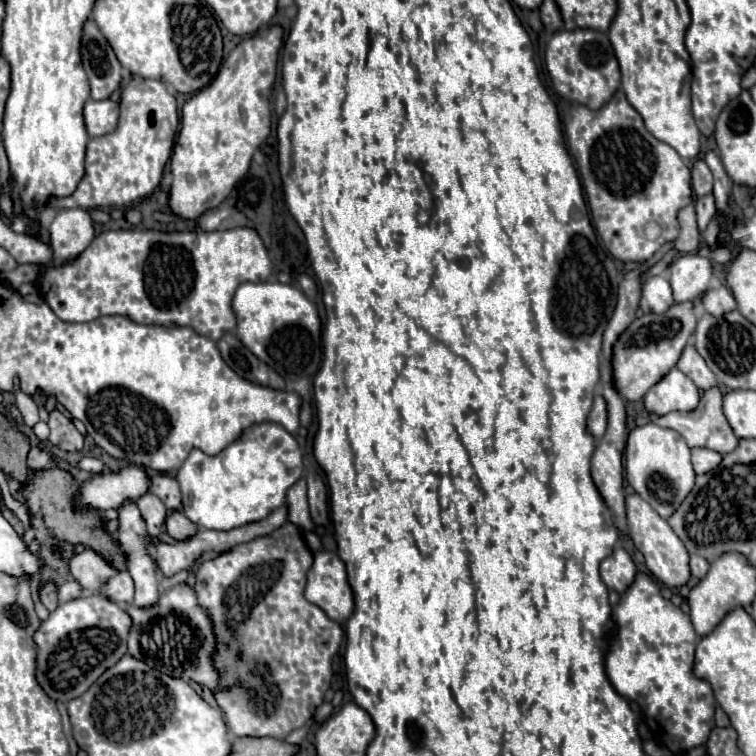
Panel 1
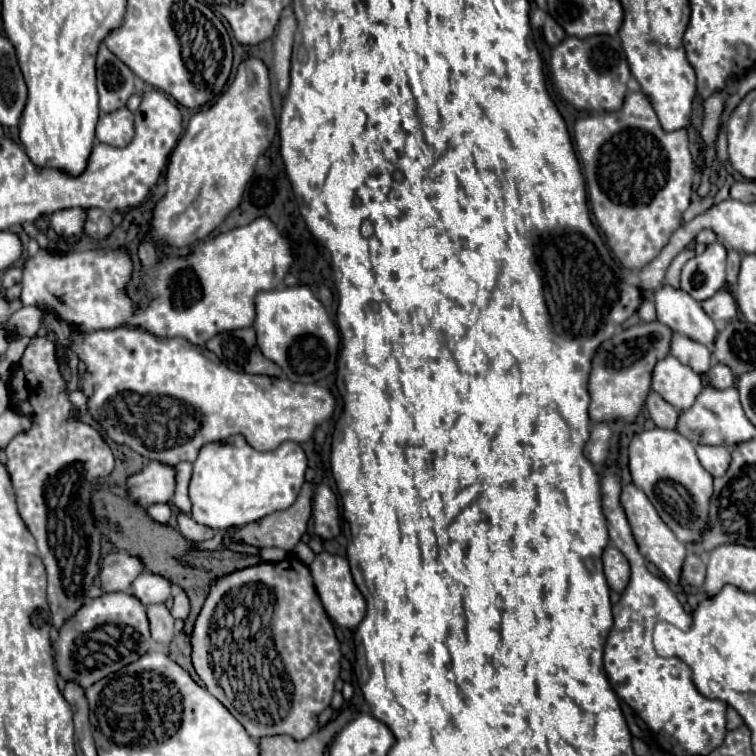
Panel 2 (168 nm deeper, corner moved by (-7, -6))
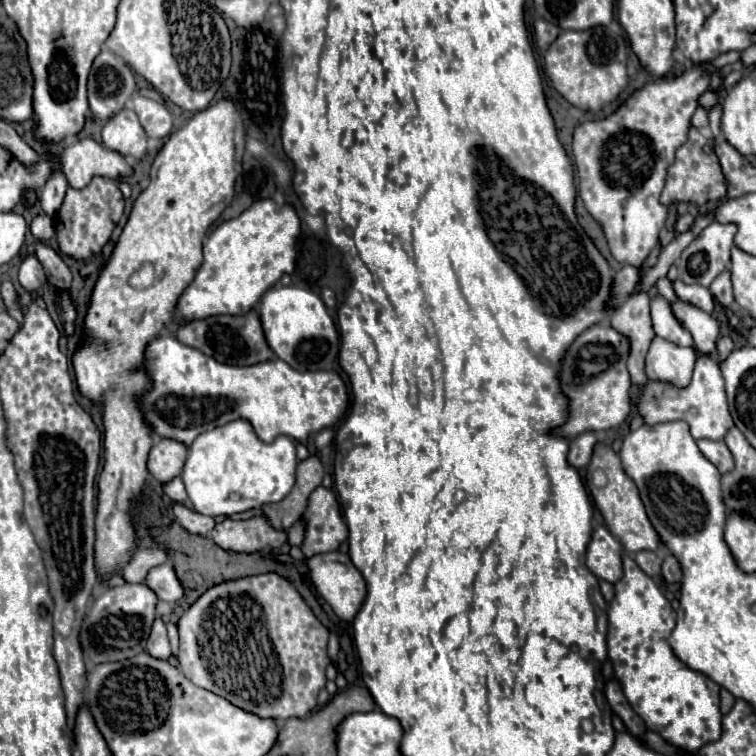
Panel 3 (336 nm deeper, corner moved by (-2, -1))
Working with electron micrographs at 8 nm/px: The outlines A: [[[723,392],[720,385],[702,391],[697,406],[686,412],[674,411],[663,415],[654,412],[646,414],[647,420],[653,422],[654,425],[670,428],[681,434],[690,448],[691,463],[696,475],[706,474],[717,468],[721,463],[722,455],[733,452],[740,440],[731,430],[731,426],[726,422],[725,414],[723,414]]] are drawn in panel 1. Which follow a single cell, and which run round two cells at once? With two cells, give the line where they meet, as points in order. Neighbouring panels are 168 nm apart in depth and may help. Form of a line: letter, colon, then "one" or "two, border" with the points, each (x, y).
A: two, border (690, 449), (692, 447), (708, 447), (721, 455)

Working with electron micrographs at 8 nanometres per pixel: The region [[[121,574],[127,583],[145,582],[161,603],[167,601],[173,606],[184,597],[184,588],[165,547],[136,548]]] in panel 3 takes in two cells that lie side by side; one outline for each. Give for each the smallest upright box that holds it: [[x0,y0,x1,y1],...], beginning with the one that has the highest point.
[[121,547,169,583],[144,560,184,606]]

